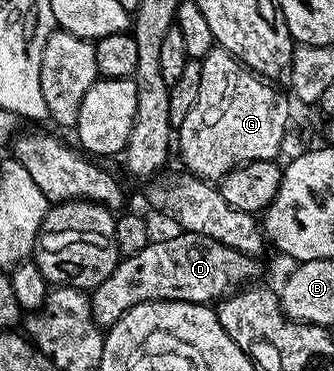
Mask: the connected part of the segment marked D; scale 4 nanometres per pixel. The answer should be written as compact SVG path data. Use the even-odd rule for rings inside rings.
M181 231L170 239L150 241L139 253L124 256L117 268L99 286L92 288L89 304L98 327L108 329L135 305L150 301L216 304L226 295L246 286L261 267L256 258L231 249L215 237Z

